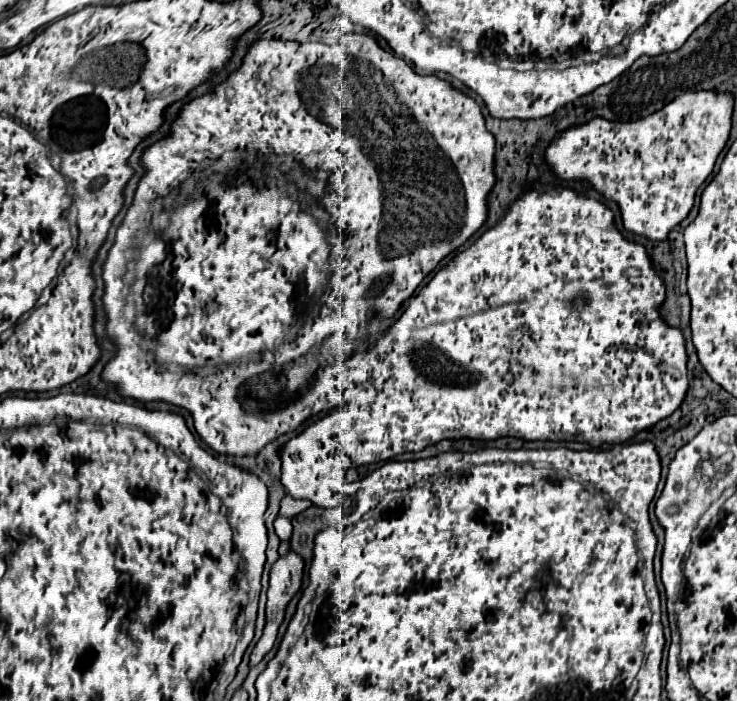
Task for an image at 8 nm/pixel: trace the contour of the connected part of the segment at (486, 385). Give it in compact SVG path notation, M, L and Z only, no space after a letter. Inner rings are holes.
M535 182L528 191L525 191L525 193L519 195L515 201L509 203L505 215L499 219L499 223L497 223L495 227L491 227L489 231L485 231L485 233L483 233L469 249L457 253L447 265L443 265L443 267L435 273L435 277L433 277L433 279L431 279L431 281L429 281L429 283L427 283L427 285L425 285L425 287L409 301L409 307L405 309L405 313L403 313L403 315L401 315L401 317L399 317L399 319L383 333L381 339L377 339L377 341L375 341L373 345L369 345L367 349L355 351L355 355L349 359L349 363L345 363L345 371L347 371L345 377L349 377L349 373L351 373L351 377L363 377L363 387L361 387L361 391L355 393L355 395L351 397L351 401L349 401L345 407L337 407L337 409L331 411L327 417L315 421L313 425L309 425L303 433L299 433L297 437L293 437L293 439L283 447L283 451L281 451L281 483L283 483L283 487L287 489L287 493L289 493L293 499L307 499L307 501L311 501L313 505L325 507L325 509L327 509L327 507L335 507L335 505L333 505L333 499L325 499L325 497L331 497L333 489L339 489L339 487L343 485L345 471L347 471L349 467L359 467L359 465L367 465L367 463L389 461L389 459L393 459L395 455L409 453L409 451L411 451L411 453L423 451L427 445L435 445L435 443L439 443L439 441L443 441L443 439L483 439L483 441L487 441L487 439L499 439L499 437L519 437L519 439L525 439L525 441L581 441L581 443L587 443L587 445L591 445L591 447L601 447L601 445L605 445L605 443L607 443L607 445L613 445L613 443L625 443L625 441L629 441L631 437L635 437L639 431L653 427L655 423L659 423L661 419L665 419L665 417L669 417L673 411L677 411L677 409L681 407L685 395L687 395L687 389L689 389L685 337L683 337L683 333L681 333L677 327L669 327L669 325L665 323L665 319L659 315L659 307L663 305L663 295L665 295L665 283L663 283L663 279L659 277L659 273L655 271L649 253L645 251L645 247L643 247L641 243L635 243L635 241L631 241L631 239L625 239L625 237L619 233L619 229L615 227L615 215L613 215L613 211L611 211L605 203L601 203L601 201L597 201L597 199L593 199L593 197L585 197L585 195L581 195L581 193L575 193L575 191L563 188L562 186L551 185L551 183L543 184Z

